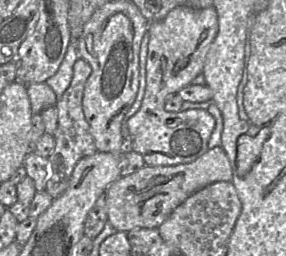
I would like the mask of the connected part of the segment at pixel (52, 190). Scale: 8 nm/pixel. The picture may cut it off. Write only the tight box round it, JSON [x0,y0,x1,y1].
[44,58,97,200]

